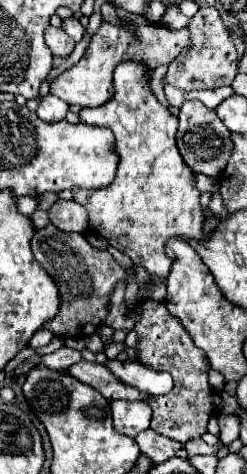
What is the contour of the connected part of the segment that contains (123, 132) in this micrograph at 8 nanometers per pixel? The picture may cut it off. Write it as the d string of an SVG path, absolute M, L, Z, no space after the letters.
M123 61L115 67L115 93L113 97L101 105L101 107L95 107L95 109L81 109L79 117L81 117L81 123L89 123L89 125L99 125L99 127L107 127L115 133L115 139L117 139L117 153L119 153L119 167L117 167L117 175L115 175L115 181L109 185L109 187L103 187L103 189L75 189L73 195L75 195L75 201L81 203L87 211L89 211L89 223L91 223L91 231L101 235L103 239L109 241L109 245L113 245L115 249L119 249L121 253L125 253L135 265L141 265L149 271L151 277L167 277L169 275L169 269L171 269L171 259L165 255L165 241L175 237L175 235L187 235L191 239L205 239L203 235L203 221L205 221L205 215L203 215L203 209L201 209L201 203L199 203L199 191L195 187L195 173L185 165L179 149L177 149L177 141L175 141L175 133L177 133L177 125L179 125L179 119L175 115L169 113L169 109L165 105L161 105L157 101L157 97L153 95L151 91L151 71L147 69L147 65L137 65L135 61Z

